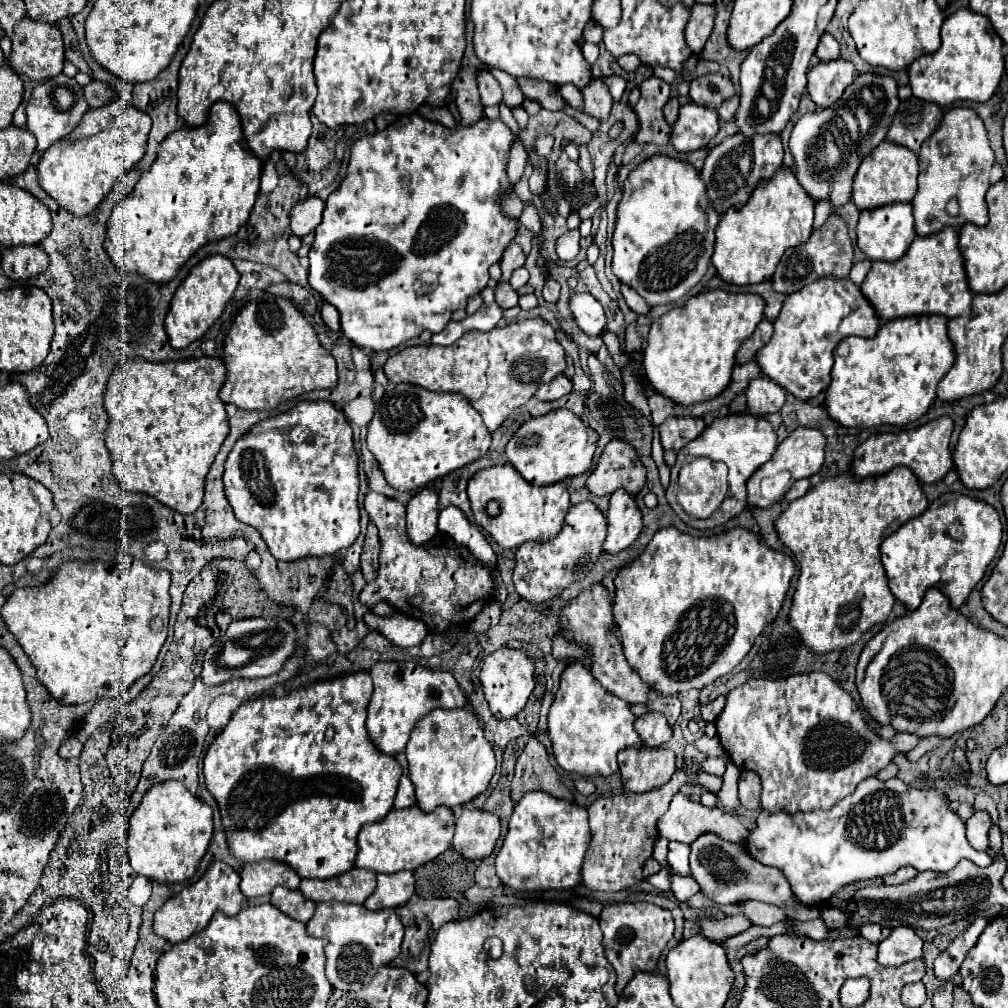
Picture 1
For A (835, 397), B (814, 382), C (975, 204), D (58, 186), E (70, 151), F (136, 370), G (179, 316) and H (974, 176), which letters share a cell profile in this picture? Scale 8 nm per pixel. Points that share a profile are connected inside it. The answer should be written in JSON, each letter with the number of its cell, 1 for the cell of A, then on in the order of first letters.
{"A":1,"B":2,"C":3,"D":4,"E":4,"F":5,"G":6,"H":3}

